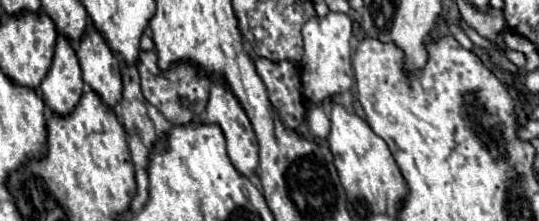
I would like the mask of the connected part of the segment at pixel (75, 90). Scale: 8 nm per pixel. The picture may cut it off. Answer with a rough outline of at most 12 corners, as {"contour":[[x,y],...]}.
{"contour":[[59,34],[53,64],[41,82],[55,114],[77,106],[85,82],[75,48]]}

